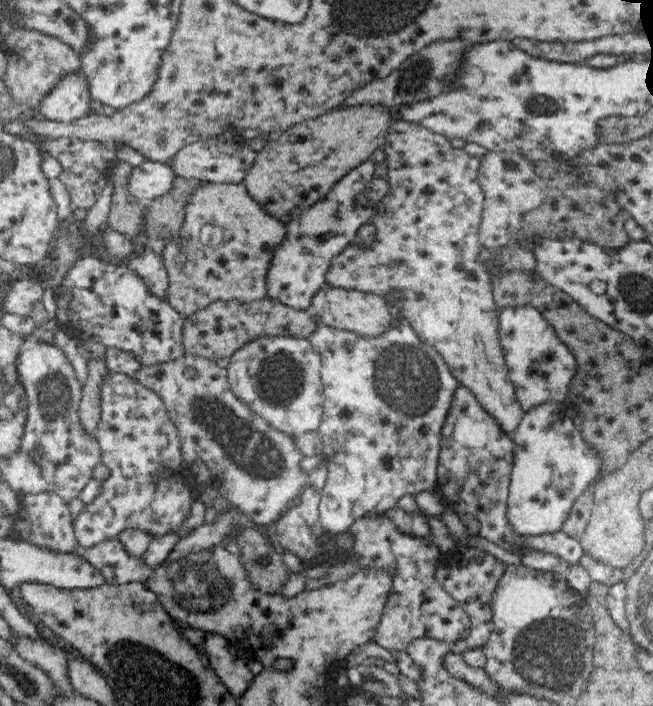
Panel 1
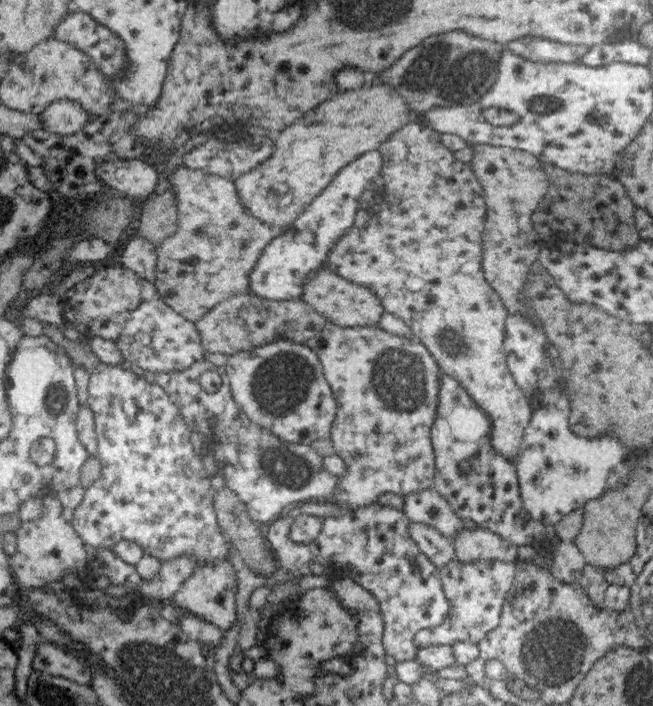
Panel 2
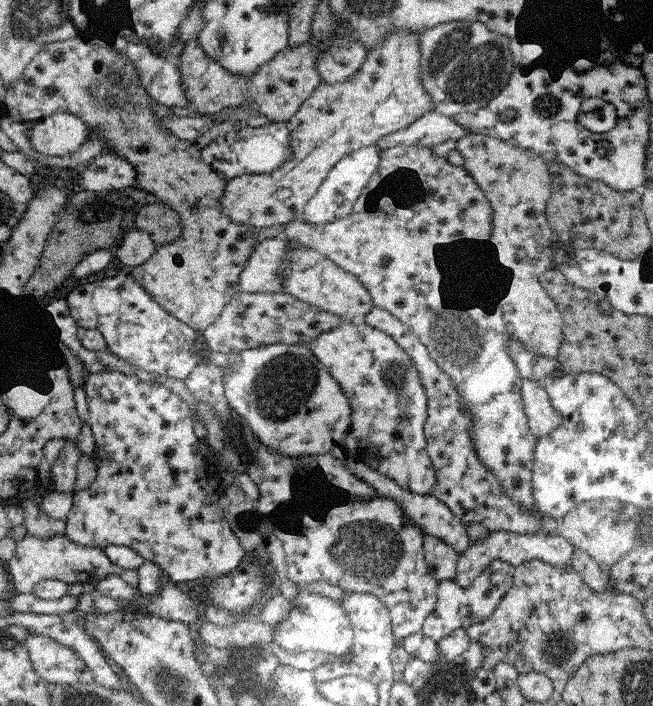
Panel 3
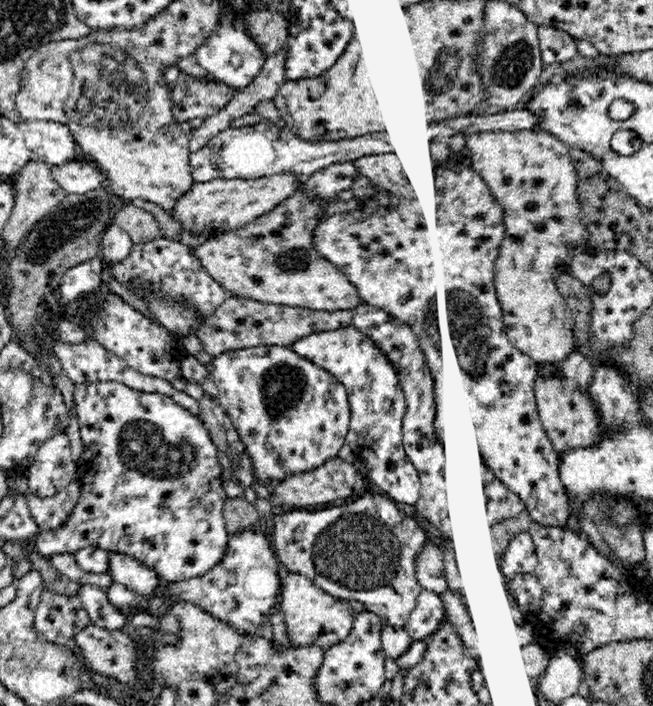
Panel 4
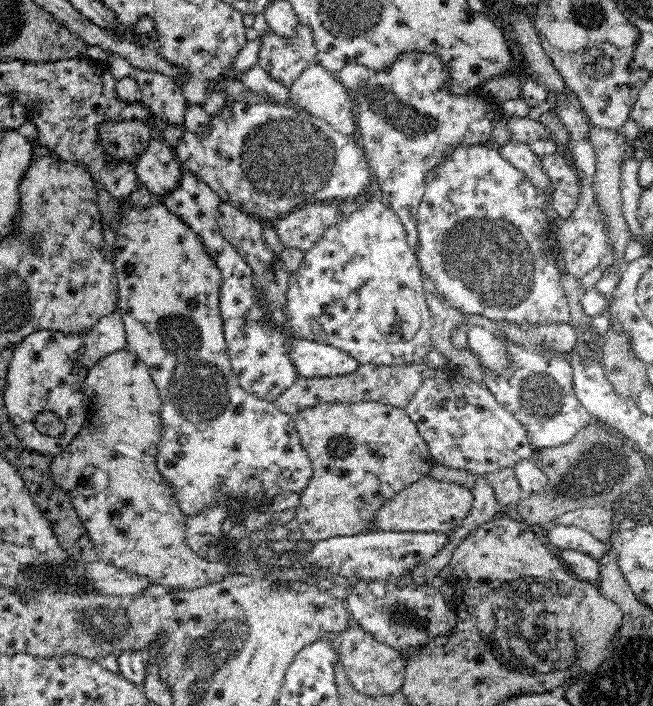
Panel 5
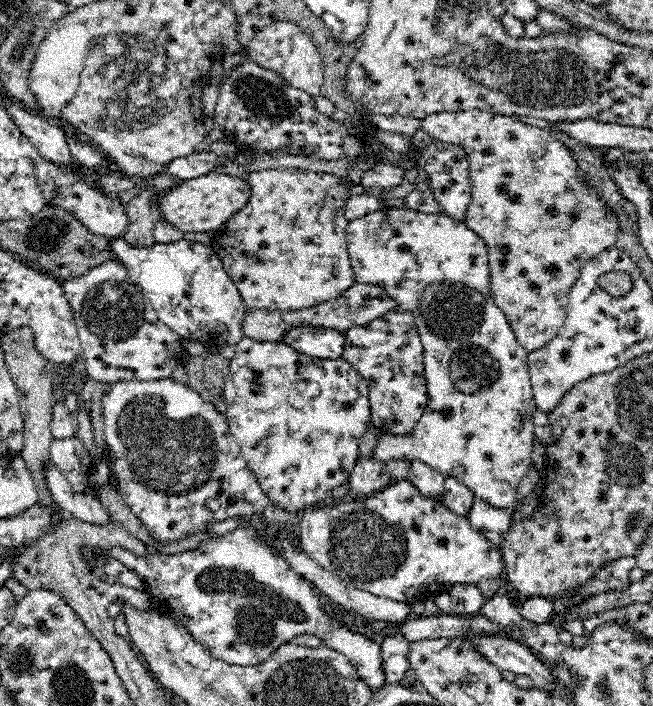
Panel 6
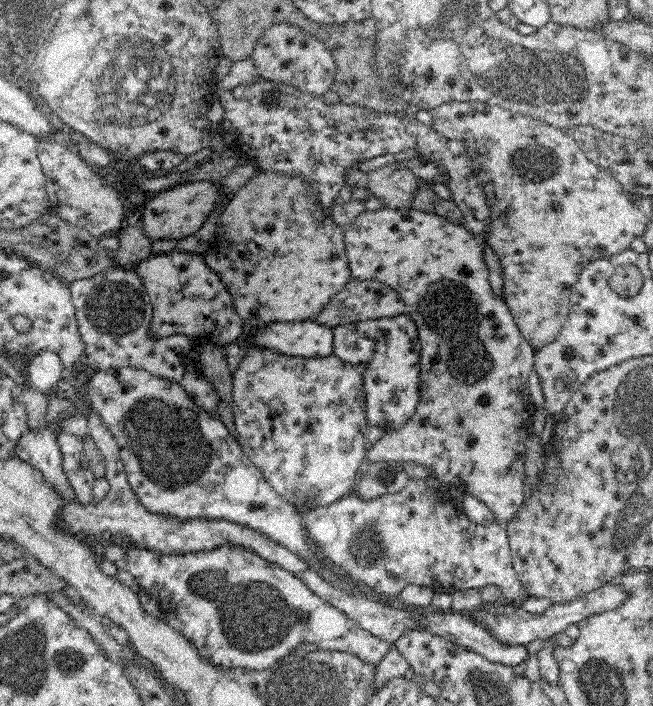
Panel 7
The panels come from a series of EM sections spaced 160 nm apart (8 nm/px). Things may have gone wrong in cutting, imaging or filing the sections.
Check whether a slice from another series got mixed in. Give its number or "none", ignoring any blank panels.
none

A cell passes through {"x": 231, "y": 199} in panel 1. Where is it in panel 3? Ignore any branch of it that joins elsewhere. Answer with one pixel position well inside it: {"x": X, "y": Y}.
{"x": 194, "y": 278}

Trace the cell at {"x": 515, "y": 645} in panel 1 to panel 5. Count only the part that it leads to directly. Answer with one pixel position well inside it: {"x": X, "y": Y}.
{"x": 66, "y": 99}

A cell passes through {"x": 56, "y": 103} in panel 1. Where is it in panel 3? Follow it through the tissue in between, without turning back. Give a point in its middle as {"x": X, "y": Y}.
{"x": 61, "y": 135}

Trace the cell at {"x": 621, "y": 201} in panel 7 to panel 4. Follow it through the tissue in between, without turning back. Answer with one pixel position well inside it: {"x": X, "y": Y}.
{"x": 530, "y": 172}

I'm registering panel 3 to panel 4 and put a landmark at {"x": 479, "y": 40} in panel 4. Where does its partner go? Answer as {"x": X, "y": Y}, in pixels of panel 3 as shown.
{"x": 451, "y": 46}

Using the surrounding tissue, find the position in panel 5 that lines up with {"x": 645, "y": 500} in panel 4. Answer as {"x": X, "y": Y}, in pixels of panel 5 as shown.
{"x": 22, "y": 200}

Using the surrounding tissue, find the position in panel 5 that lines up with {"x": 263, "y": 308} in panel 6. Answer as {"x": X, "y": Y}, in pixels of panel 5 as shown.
{"x": 390, "y": 399}

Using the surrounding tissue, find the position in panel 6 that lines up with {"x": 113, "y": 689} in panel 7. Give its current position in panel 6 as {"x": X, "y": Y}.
{"x": 113, "y": 689}

